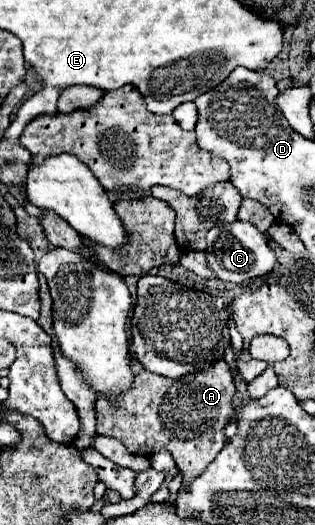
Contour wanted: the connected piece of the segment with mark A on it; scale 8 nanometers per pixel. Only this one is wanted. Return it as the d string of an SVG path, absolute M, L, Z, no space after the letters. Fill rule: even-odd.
M224 359L180 379L166 379L142 369L134 375L132 387L120 393L116 401L108 401L108 397L96 401L98 433L118 439L130 453L148 459L166 447L184 473L184 483L190 483L222 451L226 443L222 429L232 417L234 399L234 375Z

